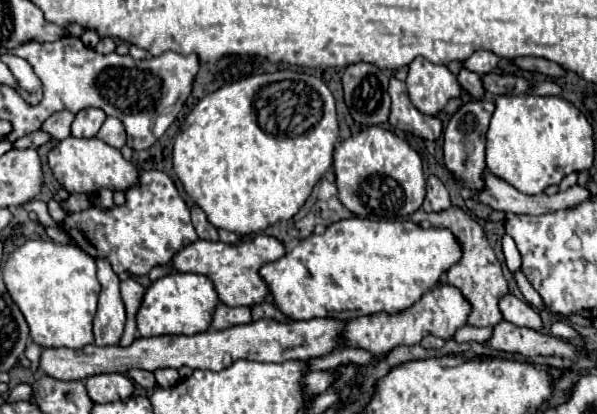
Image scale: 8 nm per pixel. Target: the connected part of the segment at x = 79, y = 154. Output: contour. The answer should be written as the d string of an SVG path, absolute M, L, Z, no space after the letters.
M67 137L63 141L59 141L51 151L49 151L49 167L55 175L55 179L63 185L65 191L69 193L97 193L101 187L107 187L111 191L119 189L119 191L127 191L131 185L137 183L137 167L131 163L131 161L125 161L123 155L99 141L97 137L83 137L83 139L77 139L77 137Z

